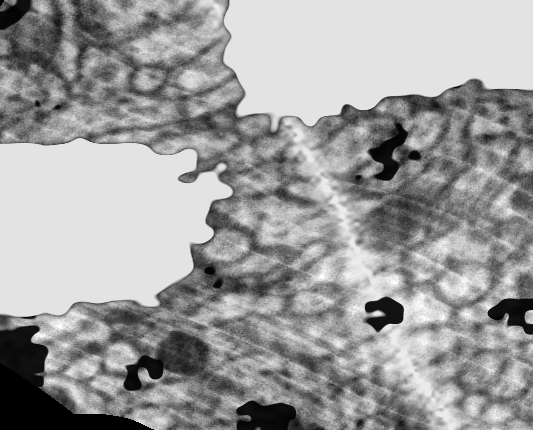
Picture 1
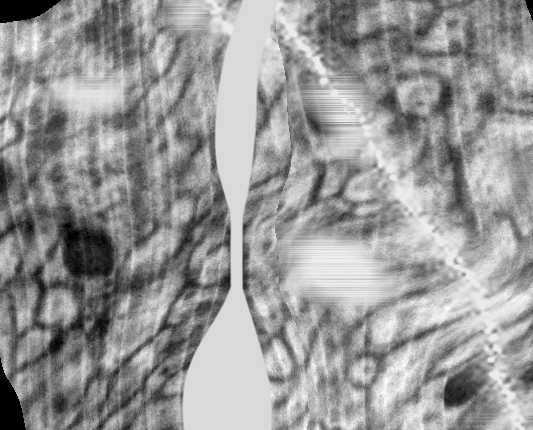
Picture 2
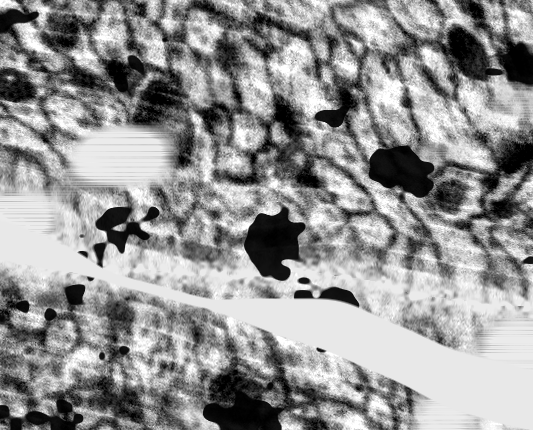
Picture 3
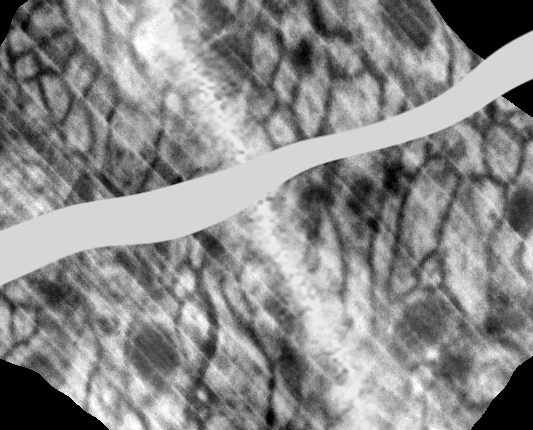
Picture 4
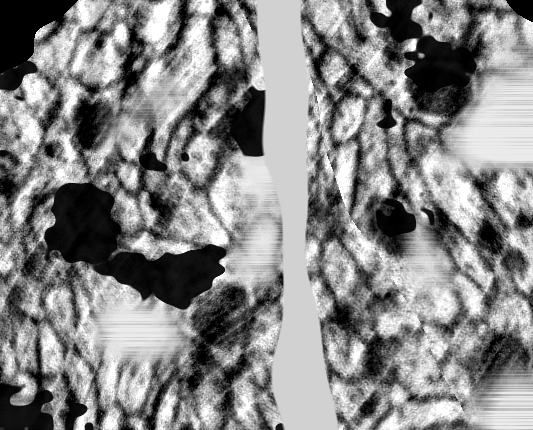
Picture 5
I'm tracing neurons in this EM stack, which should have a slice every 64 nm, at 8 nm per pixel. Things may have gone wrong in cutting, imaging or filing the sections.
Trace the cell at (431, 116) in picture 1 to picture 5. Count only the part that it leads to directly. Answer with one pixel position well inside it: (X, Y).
(345, 350)

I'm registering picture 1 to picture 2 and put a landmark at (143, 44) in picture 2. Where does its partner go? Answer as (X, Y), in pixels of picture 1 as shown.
(402, 389)

